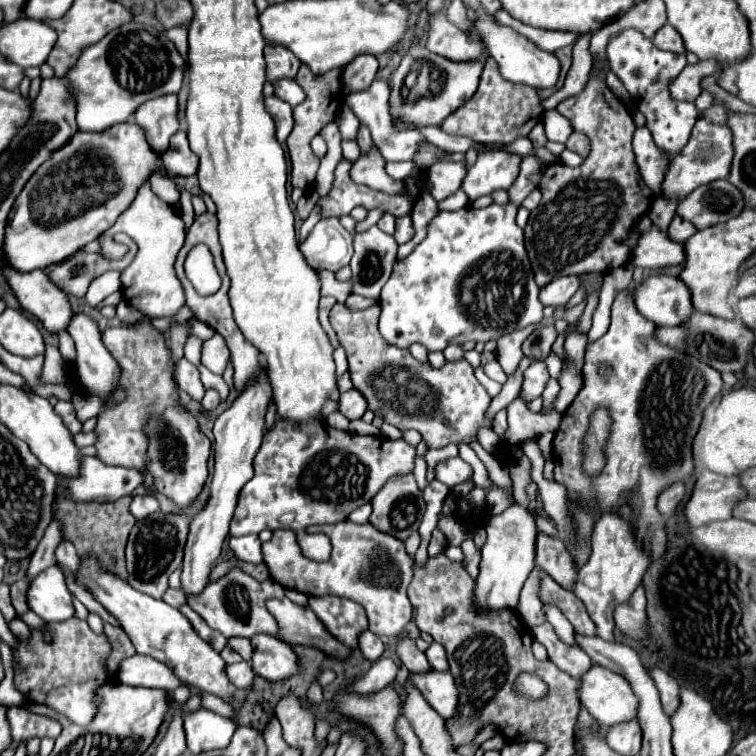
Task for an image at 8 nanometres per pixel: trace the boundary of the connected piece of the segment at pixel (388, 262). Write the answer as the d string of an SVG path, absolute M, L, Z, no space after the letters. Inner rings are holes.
M378 227L354 235L354 255L350 261L352 293L380 299L380 291L396 263L396 249L394 237Z

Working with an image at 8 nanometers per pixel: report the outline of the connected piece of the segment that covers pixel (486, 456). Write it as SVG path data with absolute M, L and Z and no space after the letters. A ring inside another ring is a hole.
M478 440L471 442L469 446L487 467L489 478L492 477L492 481L498 487L502 487L506 493L512 493L512 479L510 479L508 471L491 454L483 449Z

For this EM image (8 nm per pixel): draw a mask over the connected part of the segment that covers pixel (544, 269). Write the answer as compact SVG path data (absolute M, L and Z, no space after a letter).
M604 73L600 77L590 75L586 89L580 95L564 99L556 107L556 111L570 121L574 131L584 131L590 137L591 150L584 163L576 169L568 169L566 165L548 165L538 185L538 189L542 191L542 203L534 213L530 213L528 225L524 229L526 249L538 287L546 287L550 281L564 275L582 275L588 271L602 273L602 269L612 271L614 267L624 265L630 259L630 249L622 243L622 239L626 239L634 221L638 221L640 215L644 215L650 207L650 189L644 183L640 187L640 173L632 153L632 115L628 113L626 105L618 101L618 97L606 87Z

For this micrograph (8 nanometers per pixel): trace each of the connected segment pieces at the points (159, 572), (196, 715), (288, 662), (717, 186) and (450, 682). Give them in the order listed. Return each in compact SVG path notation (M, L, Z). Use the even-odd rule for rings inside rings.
M156 511L146 519L140 519L128 537L126 563L128 563L128 583L154 599L160 599L168 589L168 577L182 565L182 551L188 537L188 515L184 513L162 513Z
M198 709L194 713L184 715L184 731L188 751L202 753L226 747L226 743L230 743L230 735L234 735L236 731L236 723L212 711Z
M262 633L254 635L250 643L254 649L250 665L256 675L272 683L300 675L298 655L294 653L290 643L284 643L274 635L262 635Z
M718 179L694 189L686 199L682 199L682 203L678 203L676 213L694 223L696 229L706 229L736 217L742 209L742 191L728 183L728 179Z
M432 671L430 675L410 675L410 679L418 683L418 689L422 691L424 699L430 703L430 707L434 707L434 711L438 711L444 721L458 717L458 687L448 671Z

